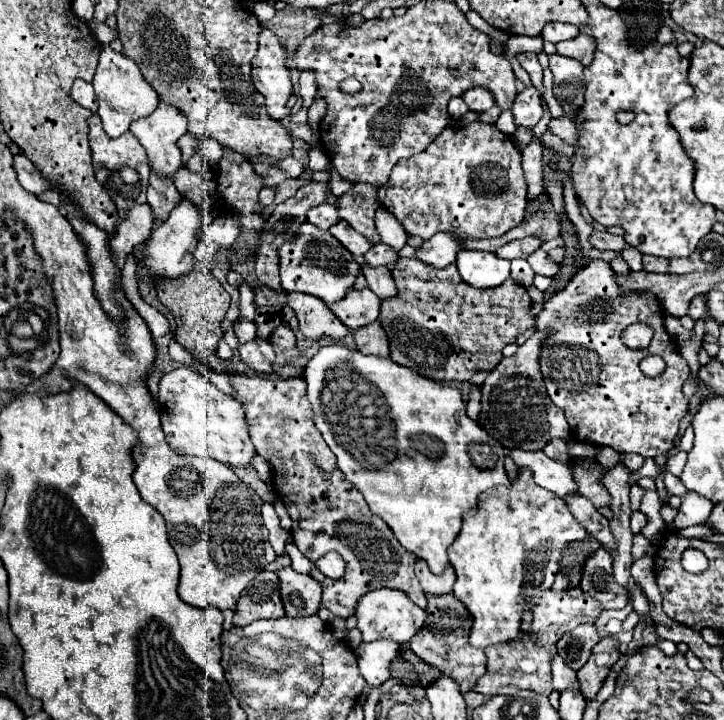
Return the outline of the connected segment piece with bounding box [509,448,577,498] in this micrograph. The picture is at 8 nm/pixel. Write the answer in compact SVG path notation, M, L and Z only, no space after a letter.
M511 450L509 454L517 466L527 466L533 470L535 482L561 498L577 492L577 484L573 480L573 466L569 462L555 462L547 458L541 450L539 452L525 452L525 450Z

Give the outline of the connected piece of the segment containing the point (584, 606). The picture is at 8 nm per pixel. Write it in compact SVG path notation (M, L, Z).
M545 592L539 598L539 604L535 604L535 608L531 608L533 612L533 620L529 630L521 628L521 636L519 640L513 640L511 644L497 644L485 650L487 654L487 672L483 674L483 678L477 680L475 684L475 692L479 694L517 694L521 690L533 690L537 694L549 696L553 692L553 684L551 684L551 660L557 654L557 642L561 640L563 634L571 632L571 628L579 626L579 624L593 624L599 614L601 614L601 604L591 598L591 596L579 596L579 598L571 598L567 592Z

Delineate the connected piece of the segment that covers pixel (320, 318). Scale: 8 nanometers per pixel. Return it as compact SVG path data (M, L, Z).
M287 292L287 304L293 308L299 320L301 334L309 340L319 340L323 336L341 340L349 332L347 328L343 328L343 324L339 324L339 320L335 320L329 306L323 304L323 300L319 300L317 296Z

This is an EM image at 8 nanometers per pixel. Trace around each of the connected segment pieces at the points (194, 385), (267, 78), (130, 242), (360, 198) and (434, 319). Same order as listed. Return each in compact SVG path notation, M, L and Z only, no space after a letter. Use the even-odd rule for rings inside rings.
M181 366L161 378L159 414L167 444L179 454L209 456L227 466L247 466L255 456L241 402L217 390L217 386L197 370Z
M263 30L259 40L259 52L253 58L253 84L265 96L267 112L273 120L283 120L291 114L287 102L293 92L291 68L287 62L287 50L281 40L271 32Z
M147 204L135 206L127 212L125 220L117 226L117 234L113 236L113 260L117 274L123 270L127 256L133 252L137 244L143 244L153 230L153 214Z
M361 184L361 194L347 192L339 198L339 216L347 220L359 234L363 234L371 244L381 242L381 236L375 228L373 216L379 206L377 188L373 184Z
M399 258L393 268L393 278L399 294L395 298L383 300L381 304L381 326L391 342L391 358L431 380L469 380L481 370L493 370L503 358L501 350L513 344L515 338L535 326L535 316L531 314L531 298L525 286L517 284L513 278L499 288L477 290L463 284L457 274L457 266L451 264L445 270L431 268L415 258Z

